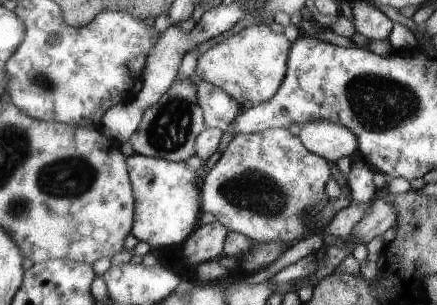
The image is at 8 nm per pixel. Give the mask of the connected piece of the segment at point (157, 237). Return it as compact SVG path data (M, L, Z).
M133 153L127 161L130 169L130 180L136 194L136 210L133 212L133 234L139 241L147 242L152 248L182 245L200 226L200 190L196 186L196 173L192 172L185 161L169 161L156 157L147 157Z

